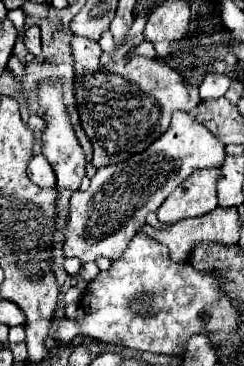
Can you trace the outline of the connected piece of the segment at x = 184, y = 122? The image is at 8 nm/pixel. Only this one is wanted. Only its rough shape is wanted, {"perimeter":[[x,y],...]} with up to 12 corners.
{"perimeter":[[194,116],[70,198],[64,254],[118,260],[224,144]]}

